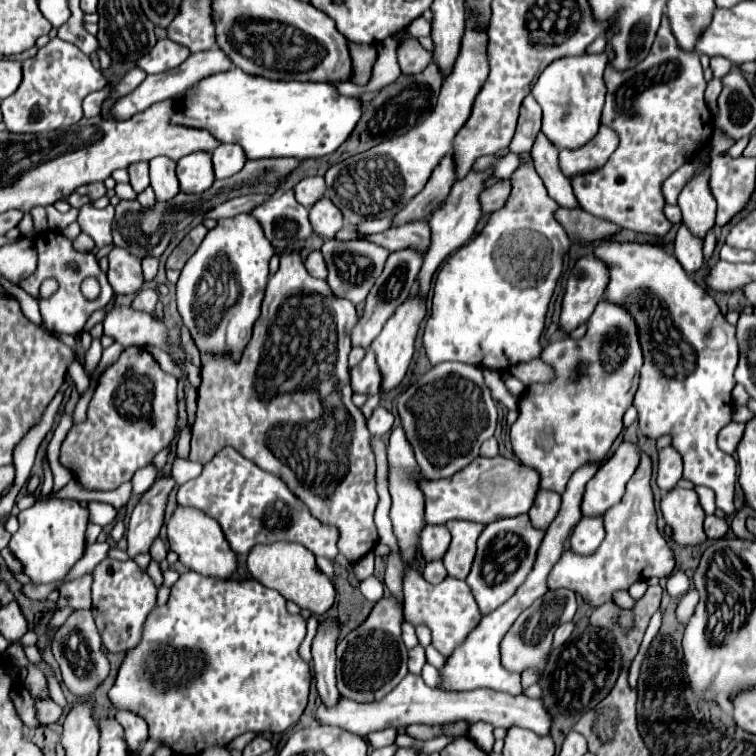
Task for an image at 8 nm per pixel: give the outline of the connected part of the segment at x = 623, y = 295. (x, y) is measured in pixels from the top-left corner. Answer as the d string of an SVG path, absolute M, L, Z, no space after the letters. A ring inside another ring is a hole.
M604 240L596 246L594 250L596 256L600 256L600 260L604 260L610 268L610 282L608 282L608 288L606 288L606 298L610 302L616 302L616 304L622 304L630 310L630 314L634 316L636 324L638 324L638 330L640 330L640 344L642 344L642 350L644 350L644 366L642 366L642 372L640 372L640 388L636 392L636 398L634 398L634 406L638 410L638 416L640 416L640 432L649 439L656 440L664 434L670 434L672 436L672 446L674 450L684 458L684 476L686 480L690 480L694 486L708 486L714 490L716 494L716 506L722 508L726 512L726 516L734 514L734 486L736 486L736 460L730 456L730 454L724 454L718 444L716 444L716 436L718 432L728 424L732 422L732 390L736 386L736 380L734 380L734 370L736 370L736 362L738 362L738 342L736 342L736 336L734 336L734 326L728 324L728 320L724 318L724 314L720 312L720 308L716 306L714 298L702 288L698 286L686 272L684 268L680 266L680 262L668 254L662 246L654 246L654 244L644 244L644 242L612 242L612 240Z

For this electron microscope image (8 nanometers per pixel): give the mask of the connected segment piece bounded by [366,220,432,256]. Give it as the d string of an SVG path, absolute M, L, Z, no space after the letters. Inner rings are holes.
M418 220L400 228L388 228L380 234L372 234L366 240L384 246L390 252L410 248L424 256L424 250L428 250L428 242L432 240L432 230L428 230L428 220Z

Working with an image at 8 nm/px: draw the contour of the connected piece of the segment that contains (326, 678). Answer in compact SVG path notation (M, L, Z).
M326 618L318 626L318 634L312 642L312 670L318 696L324 706L332 708L340 700L340 692L336 688L336 618Z

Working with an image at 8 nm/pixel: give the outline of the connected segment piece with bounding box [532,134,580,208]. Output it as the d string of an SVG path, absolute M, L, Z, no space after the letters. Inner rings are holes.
M540 134L536 138L536 144L532 148L532 158L534 158L534 168L548 190L548 196L552 200L556 200L558 206L578 208L580 204L576 202L570 180L562 174L562 170L558 166L558 148L552 146L544 138L544 134Z

